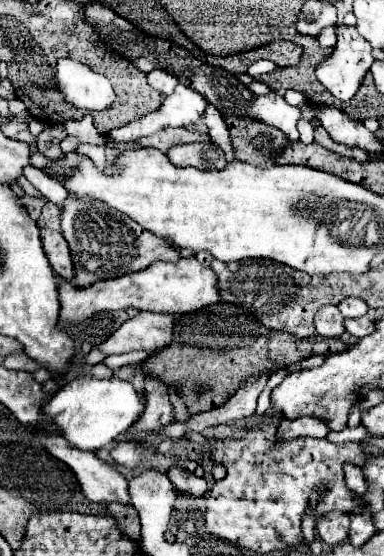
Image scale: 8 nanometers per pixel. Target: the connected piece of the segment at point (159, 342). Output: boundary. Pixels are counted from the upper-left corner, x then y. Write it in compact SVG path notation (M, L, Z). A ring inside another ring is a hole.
M138 313L128 319L110 339L98 345L106 355L128 353L134 349L162 349L172 341L174 315L168 313Z

